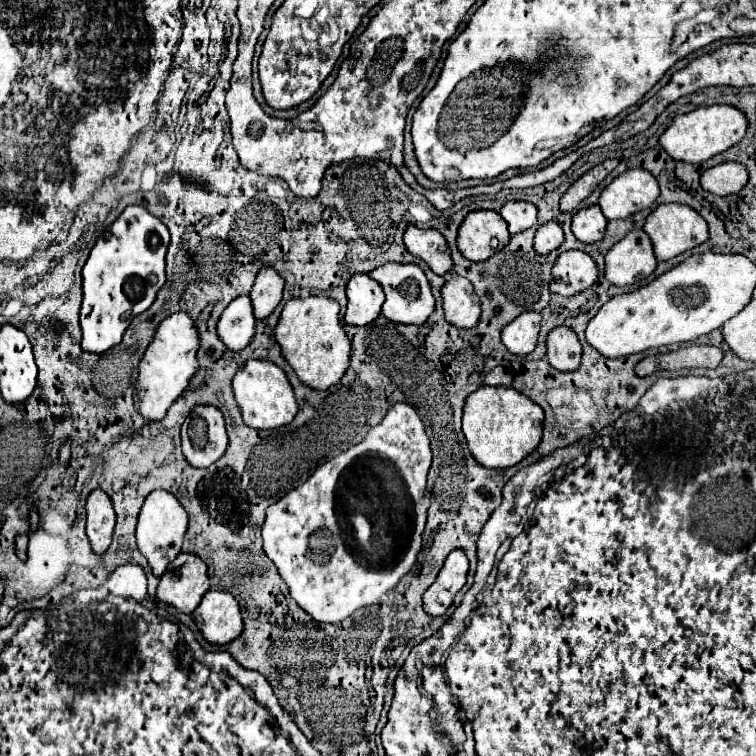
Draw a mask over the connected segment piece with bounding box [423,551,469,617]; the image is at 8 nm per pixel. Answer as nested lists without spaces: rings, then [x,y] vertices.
[[[453,551],[445,559],[445,565],[443,565],[441,573],[437,575],[437,581],[425,591],[423,609],[425,609],[427,615],[439,617],[439,615],[443,615],[449,609],[449,605],[455,599],[455,595],[465,585],[467,571],[469,571],[469,563],[467,563],[465,553]]]

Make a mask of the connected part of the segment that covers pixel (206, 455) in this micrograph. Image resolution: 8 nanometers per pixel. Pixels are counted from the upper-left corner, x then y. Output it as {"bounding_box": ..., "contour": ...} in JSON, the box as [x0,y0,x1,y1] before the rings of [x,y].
{"bounding_box":[181,405,229,467],"contour":[[[197,405],[181,427],[183,455],[193,467],[209,467],[223,457],[229,437],[219,409]]]}

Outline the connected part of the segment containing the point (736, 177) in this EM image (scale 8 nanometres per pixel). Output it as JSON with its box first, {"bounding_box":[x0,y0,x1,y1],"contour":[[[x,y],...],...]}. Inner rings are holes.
{"bounding_box":[701,161,749,195],"contour":[[[727,161],[703,171],[701,185],[705,191],[713,195],[731,195],[731,193],[739,193],[745,187],[747,179],[749,175],[745,165]]]}

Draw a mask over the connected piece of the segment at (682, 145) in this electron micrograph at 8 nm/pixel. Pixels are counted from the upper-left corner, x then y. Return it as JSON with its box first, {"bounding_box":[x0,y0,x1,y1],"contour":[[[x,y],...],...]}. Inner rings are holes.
{"bounding_box":[659,105,745,163],"contour":[[[711,105],[699,107],[691,113],[677,115],[667,131],[659,137],[659,145],[667,151],[675,161],[685,163],[703,163],[717,153],[723,153],[731,145],[739,143],[745,137],[745,117],[741,117],[739,109],[731,105]]]}

